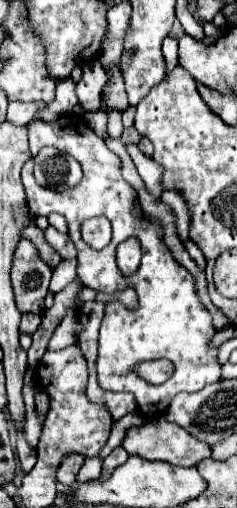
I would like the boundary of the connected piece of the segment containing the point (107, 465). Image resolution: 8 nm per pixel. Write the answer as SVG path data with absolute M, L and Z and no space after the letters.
M114 449L114 451L104 459L104 467L102 467L102 475L100 475L100 477L102 477L102 479L108 479L108 477L112 475L112 471L126 461L126 457L128 457L128 453L126 453L124 449Z

